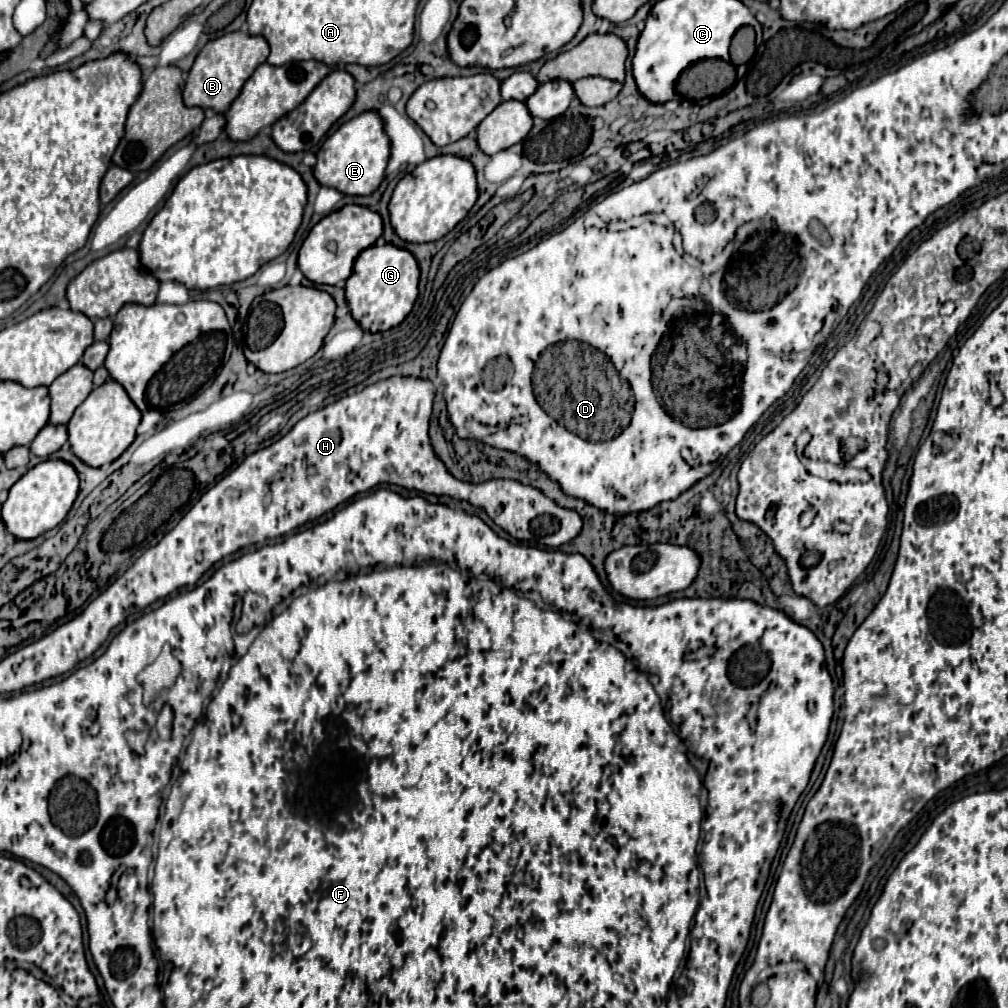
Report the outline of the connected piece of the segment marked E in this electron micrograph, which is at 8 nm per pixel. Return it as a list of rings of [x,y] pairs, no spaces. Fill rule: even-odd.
[[[364,112],[348,122],[344,122],[332,136],[324,140],[316,152],[314,178],[320,186],[336,188],[342,194],[366,196],[372,194],[384,180],[384,170],[390,158],[390,140],[384,132],[382,118],[378,112]]]

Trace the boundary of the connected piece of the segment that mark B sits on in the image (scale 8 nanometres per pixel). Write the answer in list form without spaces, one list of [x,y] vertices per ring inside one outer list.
[[[230,32],[216,40],[210,40],[194,60],[184,86],[184,104],[198,108],[212,108],[214,112],[228,112],[230,104],[240,94],[244,82],[252,76],[256,66],[268,58],[268,42],[262,36],[250,36],[244,32]]]

